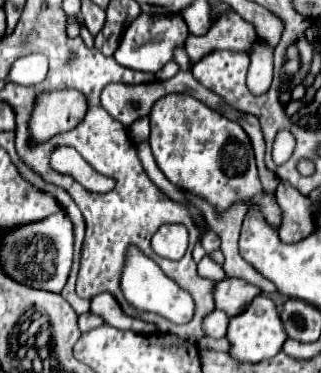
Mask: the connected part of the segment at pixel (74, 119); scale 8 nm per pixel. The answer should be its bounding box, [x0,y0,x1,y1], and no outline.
[29,89,87,143]

